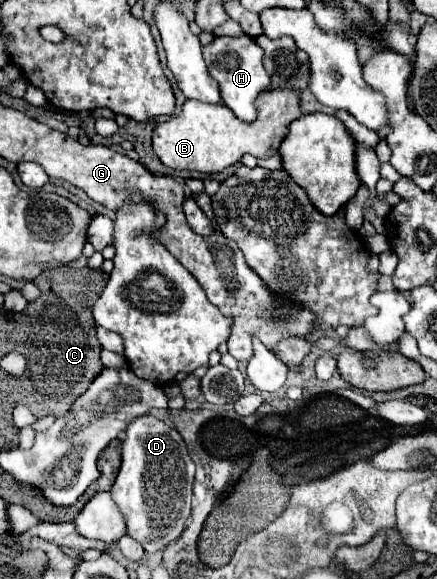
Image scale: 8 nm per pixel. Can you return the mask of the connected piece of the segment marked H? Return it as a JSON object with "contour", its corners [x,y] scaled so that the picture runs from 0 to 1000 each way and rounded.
{"contour":[[[554,57],[540,64],[490,64],[481,78],[462,81],[462,95],[485,136],[499,143],[513,181],[526,185],[545,206],[581,209],[586,206],[581,174],[618,143],[618,133],[600,112],[604,88],[581,74],[577,64]]]}

